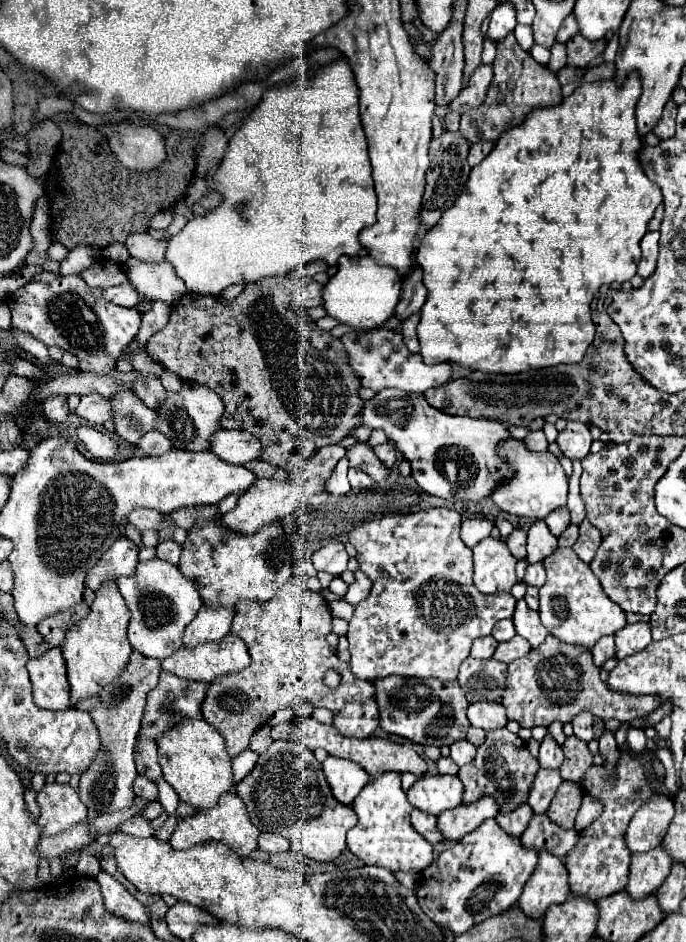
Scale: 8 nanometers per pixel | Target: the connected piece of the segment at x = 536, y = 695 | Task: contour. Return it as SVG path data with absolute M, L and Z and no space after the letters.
M547 635L547 639L525 657L509 663L501 703L507 709L507 717L525 729L547 727L553 721L569 723L581 711L589 711L603 721L633 721L659 707L659 699L615 695L615 691L607 691L607 685L599 679L599 669L593 665L591 651L563 643L553 635Z

